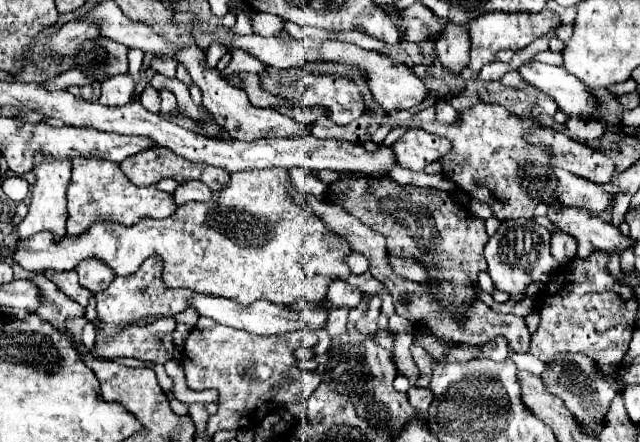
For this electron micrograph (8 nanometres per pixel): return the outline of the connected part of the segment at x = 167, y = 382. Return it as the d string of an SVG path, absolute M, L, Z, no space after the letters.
M146 362L146 365L155 371L161 389L163 389L165 393L169 393L171 387L173 387L173 379L167 375L164 365L152 362Z

